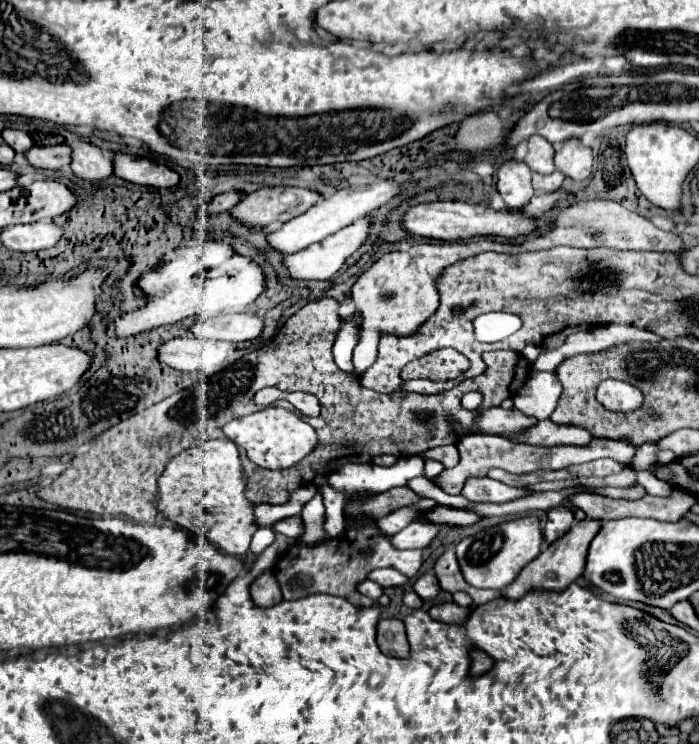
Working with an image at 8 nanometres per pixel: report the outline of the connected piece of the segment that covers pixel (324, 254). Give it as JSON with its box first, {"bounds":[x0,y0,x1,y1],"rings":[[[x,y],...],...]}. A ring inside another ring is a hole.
{"bounds":[283,218,369,280],"rings":[[[359,218],[351,226],[339,230],[337,234],[333,234],[329,238],[325,238],[323,242],[313,244],[309,248],[297,252],[297,254],[285,256],[283,266],[287,268],[287,274],[295,280],[329,280],[341,268],[341,264],[345,264],[345,260],[363,244],[363,240],[367,238],[367,232],[369,232],[369,220]]]}

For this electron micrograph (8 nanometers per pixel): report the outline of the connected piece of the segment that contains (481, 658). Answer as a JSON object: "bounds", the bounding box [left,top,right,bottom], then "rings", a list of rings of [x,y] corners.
{"bounds":[471,652,493,676],"rings":[[[471,652],[471,674],[477,676],[477,674],[483,674],[485,670],[489,670],[489,666],[493,666],[493,660],[487,656],[487,654],[479,654],[479,652]]]}

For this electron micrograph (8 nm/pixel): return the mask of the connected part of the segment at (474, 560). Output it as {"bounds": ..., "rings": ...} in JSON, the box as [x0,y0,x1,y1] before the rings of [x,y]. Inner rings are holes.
{"bounds":[457,516,543,590],"rings":[[[523,516],[515,520],[501,522],[497,526],[491,526],[487,530],[481,530],[473,536],[463,538],[457,544],[457,560],[461,566],[461,572],[465,574],[465,580],[475,588],[493,588],[503,590],[509,586],[523,566],[527,566],[531,560],[535,560],[543,548],[543,532],[537,516]]]}

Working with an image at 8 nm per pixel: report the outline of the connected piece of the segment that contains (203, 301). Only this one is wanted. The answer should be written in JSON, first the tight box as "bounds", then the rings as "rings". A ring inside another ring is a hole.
{"bounds":[107,242,265,338],"rings":[[[207,242],[201,248],[203,248],[203,262],[201,264],[205,264],[203,266],[205,272],[195,278],[193,286],[183,288],[177,294],[171,292],[171,298],[169,298],[169,292],[167,292],[161,298],[149,300],[145,306],[115,318],[109,324],[107,334],[115,336],[115,338],[129,338],[129,336],[147,332],[147,330],[163,326],[163,324],[175,324],[175,322],[179,322],[183,318],[189,318],[189,316],[211,318],[211,316],[221,316],[221,314],[229,314],[229,312],[243,312],[243,308],[247,304],[251,304],[265,290],[265,276],[263,276],[261,268],[249,258],[243,258],[243,256],[237,256],[237,254],[231,256],[233,250],[231,250],[229,244],[225,244],[225,242]],[[207,268],[211,268],[211,270],[207,270]],[[209,300],[217,300],[217,304],[207,304]]]}

